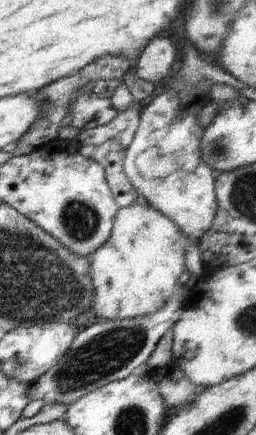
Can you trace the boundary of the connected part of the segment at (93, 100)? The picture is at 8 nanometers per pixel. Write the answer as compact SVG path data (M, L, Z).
M94 94L79 96L69 111L71 125L80 130L105 126L118 114L108 98Z

